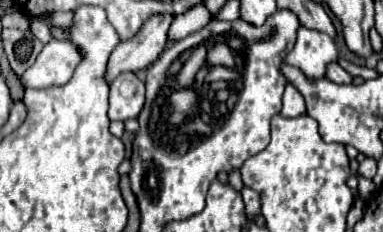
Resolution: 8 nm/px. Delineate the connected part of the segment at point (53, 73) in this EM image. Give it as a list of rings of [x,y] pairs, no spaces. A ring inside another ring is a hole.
[[[50,39],[44,49],[40,51],[36,63],[22,75],[24,87],[50,87],[50,85],[64,85],[74,69],[78,67],[82,55],[80,47],[76,47],[68,39]]]

